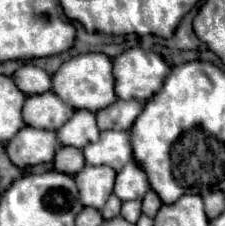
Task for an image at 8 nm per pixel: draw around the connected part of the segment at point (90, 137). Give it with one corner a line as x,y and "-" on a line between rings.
76,110
74,116
56,132
60,144
74,148
84,148
86,144
98,140
98,134
94,114
86,110

